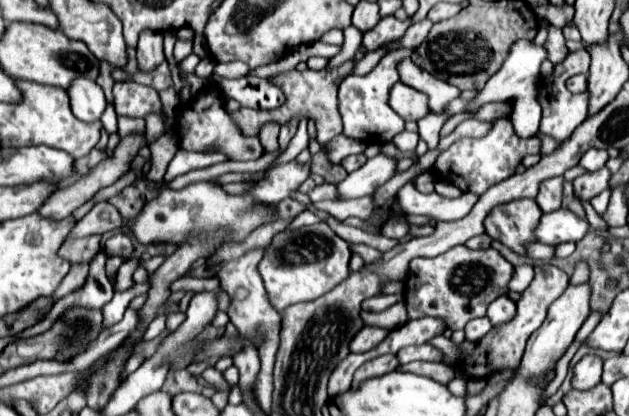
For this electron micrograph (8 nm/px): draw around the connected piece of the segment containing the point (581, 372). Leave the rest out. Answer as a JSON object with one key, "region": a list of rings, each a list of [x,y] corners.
{"region":[[[584,356],[574,368],[572,388],[576,390],[594,388],[600,382],[600,374],[602,374],[602,360],[598,356]]]}

